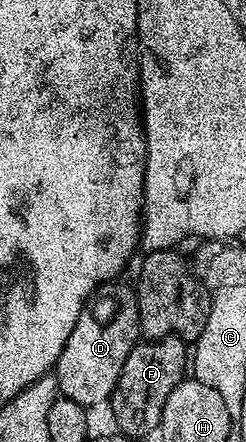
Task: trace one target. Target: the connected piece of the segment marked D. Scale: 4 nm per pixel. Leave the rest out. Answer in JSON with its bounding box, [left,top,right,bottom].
[55,287,141,406]

